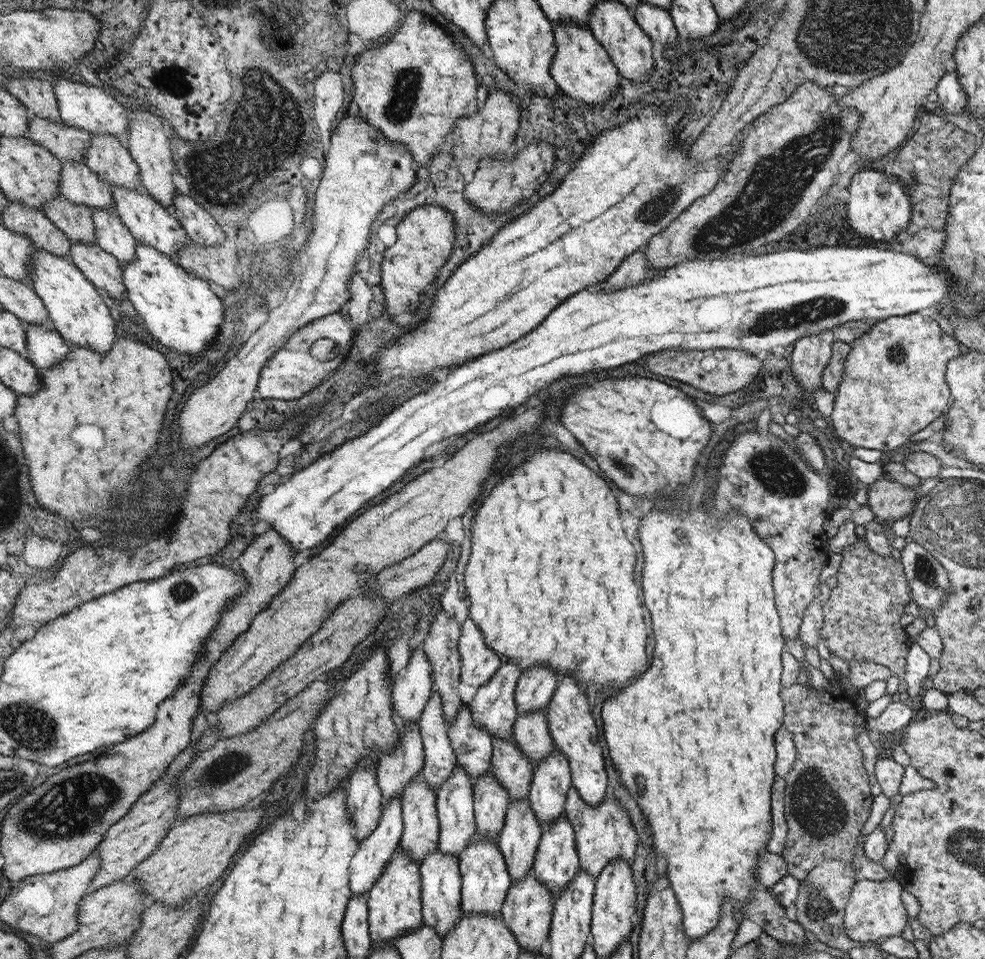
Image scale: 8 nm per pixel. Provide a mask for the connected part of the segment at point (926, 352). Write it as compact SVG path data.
M915 312L881 322L853 340L843 364L843 378L829 416L837 438L853 448L899 450L913 434L945 414L951 394L945 380L947 364L961 356L959 342L945 334L931 312Z

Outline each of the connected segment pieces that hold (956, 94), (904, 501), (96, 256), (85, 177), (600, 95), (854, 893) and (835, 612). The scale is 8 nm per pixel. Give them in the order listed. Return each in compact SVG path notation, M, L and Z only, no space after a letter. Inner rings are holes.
M955 70L943 74L943 78L935 86L935 94L937 94L935 110L937 110L937 106L941 106L939 110L943 110L945 116L949 116L949 114L955 116L967 106L965 92L961 90L961 82L957 80L957 72Z
M879 478L867 488L867 506L875 518L885 522L897 522L903 516L911 516L915 512L915 500L919 488L907 488L897 482L889 482L887 478Z
M71 242L71 252L67 254L67 260L77 266L77 270L83 272L85 278L89 278L101 292L111 300L121 300L121 294L127 292L125 278L121 272L121 262L117 262L115 256L99 248L97 244L87 242Z
M61 160L63 168L59 174L59 192L63 198L75 204L91 208L103 208L115 214L113 190L95 176L83 162Z
M561 20L553 24L555 32L555 44L557 44L557 54L551 62L551 76L557 82L559 90L563 94L569 94L575 98L575 102L591 104L591 106L601 106L607 104L607 98L613 98L619 88L619 72L615 64L611 62L609 54L603 50L603 46L597 42L593 32L587 26L573 24L569 20Z
M859 878L857 884L853 886L847 906L845 906L845 916L843 916L843 926L845 934L853 942L871 942L871 940L881 940L887 936L899 936L903 928L907 928L909 918L907 912L901 904L899 894L903 892L903 886L897 880L863 880Z
M857 538L857 542L847 546L841 556L843 560L835 574L837 586L823 602L821 640L825 648L845 664L869 662L885 666L893 676L905 674L909 638L905 636L899 618L903 616L905 606L911 604L911 592L905 582L901 560L873 554L865 538Z

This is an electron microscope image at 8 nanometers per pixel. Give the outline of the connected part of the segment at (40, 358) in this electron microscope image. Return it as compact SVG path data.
M25 324L25 332L27 332L25 358L37 370L45 370L63 362L63 358L67 358L67 354L71 352L71 346L65 344L63 336L55 332L51 324L45 324L45 326Z

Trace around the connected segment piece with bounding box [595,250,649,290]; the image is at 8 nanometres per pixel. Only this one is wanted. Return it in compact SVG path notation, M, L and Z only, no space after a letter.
M643 250L635 252L633 256L627 256L623 264L619 264L619 268L601 284L597 284L595 288L603 288L603 290L621 290L627 286L635 286L639 280L647 278L649 274L649 264L645 260Z

